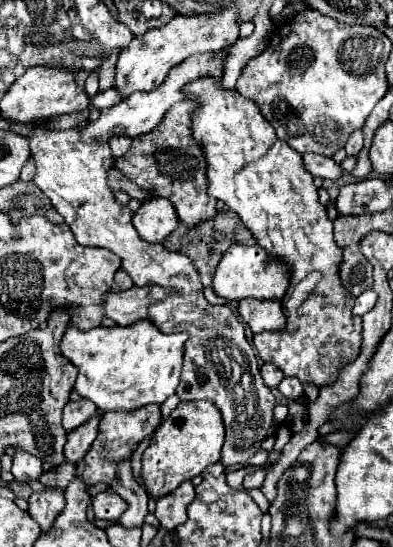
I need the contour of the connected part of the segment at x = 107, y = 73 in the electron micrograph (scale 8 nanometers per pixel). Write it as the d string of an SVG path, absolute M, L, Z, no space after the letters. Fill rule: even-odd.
M114 52L114 56L110 56L110 60L104 60L104 64L100 68L100 74L98 74L100 76L100 90L98 92L104 92L104 90L108 90L108 88L114 86L116 60L118 60L118 52Z

